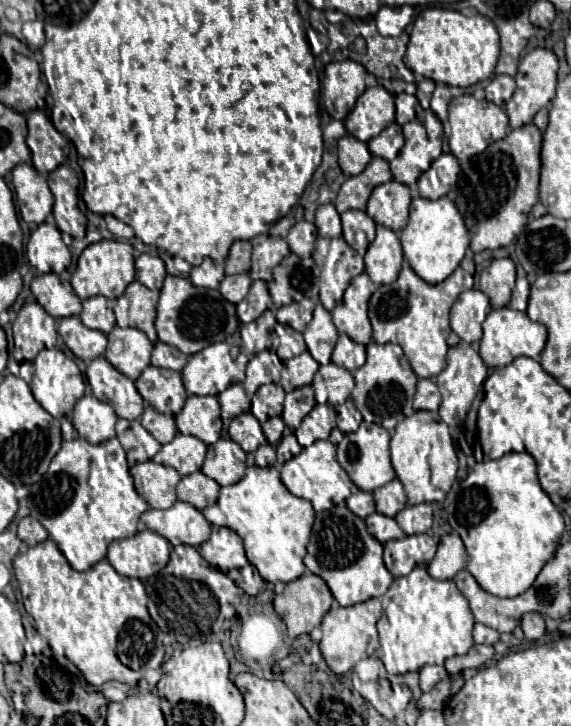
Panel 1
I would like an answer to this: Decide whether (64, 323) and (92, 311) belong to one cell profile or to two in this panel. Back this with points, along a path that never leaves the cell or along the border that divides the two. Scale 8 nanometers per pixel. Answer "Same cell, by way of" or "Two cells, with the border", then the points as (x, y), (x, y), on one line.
Two cells, with the border (78, 316), (87, 328), (100, 330), (107, 335)

